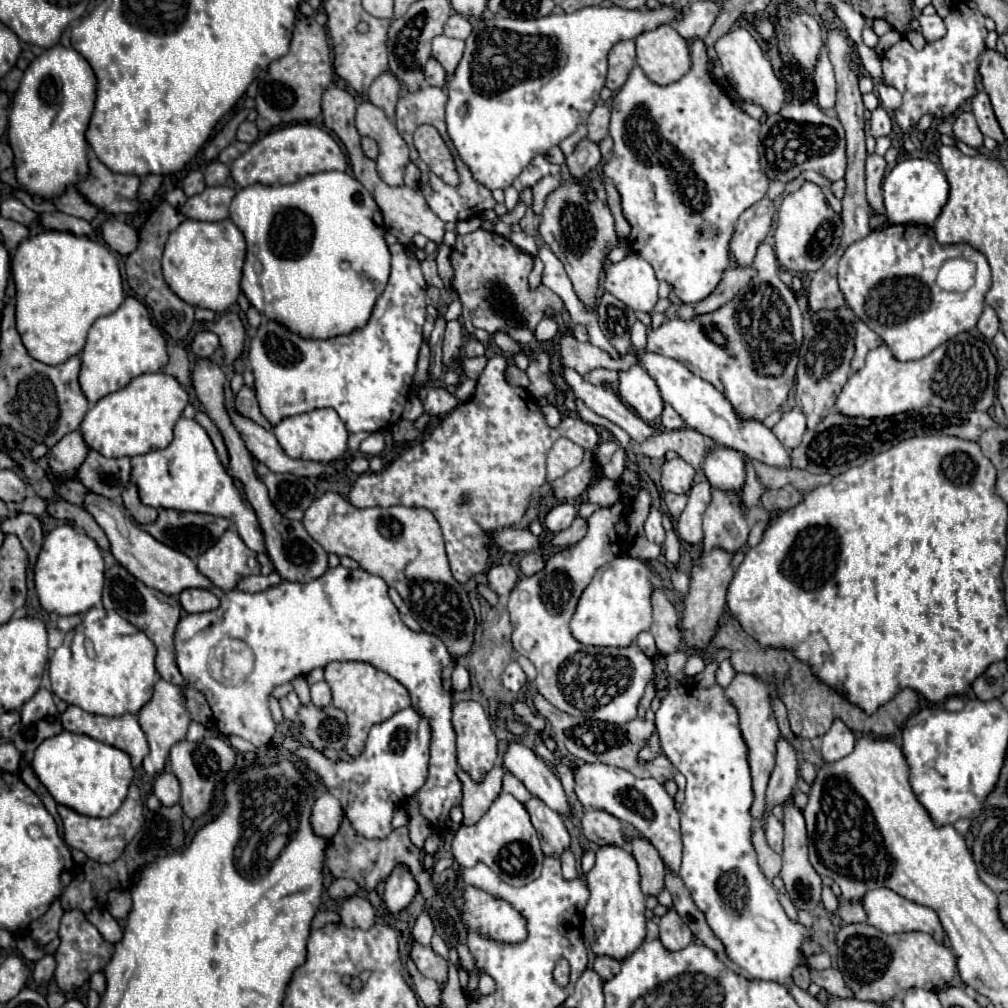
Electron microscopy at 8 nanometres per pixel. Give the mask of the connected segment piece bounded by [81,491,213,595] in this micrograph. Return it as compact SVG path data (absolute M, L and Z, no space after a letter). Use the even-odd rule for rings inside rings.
M85 493L83 497L83 505L81 505L87 513L93 515L93 519L99 523L99 527L105 531L107 539L111 541L111 553L113 557L139 581L143 581L147 587L153 587L165 595L179 595L183 589L191 589L191 587L205 587L205 589L213 589L213 585L209 583L209 579L205 579L205 575L201 575L195 567L195 563L159 543L157 539L153 539L147 531L143 531L141 527L137 527L137 523L133 523L133 519L129 515L125 515L125 509L121 505L117 505L111 499L105 499L103 495L97 493Z

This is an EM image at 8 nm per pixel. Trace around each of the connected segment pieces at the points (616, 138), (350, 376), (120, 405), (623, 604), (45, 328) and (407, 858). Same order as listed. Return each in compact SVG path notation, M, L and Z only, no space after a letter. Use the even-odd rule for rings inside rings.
M695 41L691 45L691 51L693 51L693 67L687 75L683 75L679 81L671 83L671 85L657 85L657 83L651 83L643 69L639 65L635 65L625 81L625 85L617 91L617 95L613 97L613 103L611 103L611 127L609 127L609 133L613 137L613 157L611 161L603 167L603 173L615 183L617 191L621 193L621 205L623 205L623 215L627 217L627 221L631 223L631 237L629 237L629 245L631 249L643 257L653 269L655 269L655 275L657 279L665 279L673 285L673 291L675 295L683 301L683 303L697 303L701 299L705 299L719 283L721 279L721 273L725 271L727 263L729 263L729 239L733 235L733 229L735 229L735 223L737 223L737 217L747 209L751 207L753 203L761 201L767 193L767 185L769 181L765 179L765 175L761 175L761 163L759 163L759 153L757 153L757 143L759 143L759 131L761 131L761 125L757 119L749 117L747 113L739 111L731 99L721 91L721 87L717 87L715 79L707 73L707 53L705 53L705 45L703 41Z
M393 243L389 249L393 255L389 283L361 331L327 341L303 339L281 323L263 319L251 339L247 359L255 375L259 409L271 427L287 417L321 407L335 409L349 433L373 433L399 423L423 341L427 283L417 257L405 245Z
M145 373L135 377L125 389L115 391L103 399L99 399L83 417L81 423L81 433L89 449L101 451L105 457L135 457L135 455L145 455L157 449L165 449L171 439L173 439L173 427L177 419L183 415L183 409L189 403L187 391L177 383L175 377L165 375L165 373Z
M617 557L599 567L591 583L579 597L575 615L571 617L571 633L583 645L627 647L641 631L651 627L651 571L633 557Z
M43 231L25 239L13 255L13 279L17 289L17 331L29 355L45 365L61 365L65 359L77 355L85 345L91 325L99 317L113 313L125 299L116 254L89 237L77 237L73 233Z
M343 819L339 831L329 839L329 845L327 845L327 849L325 849L325 865L327 865L327 869L329 869L329 873L331 873L333 877L347 877L347 879L353 877L357 883L361 883L361 887L363 887L363 879L361 879L359 871L365 871L365 873L367 873L367 877L365 877L365 889L367 889L367 891L375 889L375 885L377 885L379 881L385 881L385 879L391 875L391 871L395 869L395 865L405 865L405 867L413 873L413 877L415 877L415 881L417 881L417 885L419 885L419 891L421 891L421 895L423 895L423 899L425 899L425 907L431 909L433 919L437 919L437 921L441 923L441 927L445 929L445 935L455 943L455 951L457 951L457 955L459 955L461 967L463 967L465 971L473 971L473 969L475 969L475 957L471 955L469 947L461 941L459 931L457 931L457 923L449 917L447 907L445 907L445 899L441 897L441 893L439 893L439 889L437 889L437 883L433 881L431 873L425 871L425 867L421 865L421 861L419 861L419 849L409 841L409 829L407 829L407 827L393 829L387 839L373 839L373 841L371 841L371 839L365 839L365 837L357 835L357 833L353 831L351 823L349 823L347 819Z

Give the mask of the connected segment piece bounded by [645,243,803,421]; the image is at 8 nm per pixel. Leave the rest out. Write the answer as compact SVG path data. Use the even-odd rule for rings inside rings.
M769 243L757 247L753 259L755 277L743 287L735 299L713 313L699 315L691 321L669 319L647 335L645 351L673 357L689 367L691 373L713 383L737 411L745 417L763 421L765 415L777 411L795 383L799 347L803 341L803 315L793 291L779 279L775 251ZM753 333L753 355L749 335ZM759 355L759 359L755 359Z

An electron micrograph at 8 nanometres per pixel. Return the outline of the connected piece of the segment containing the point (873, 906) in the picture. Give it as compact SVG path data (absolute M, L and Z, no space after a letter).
M887 887L869 891L863 899L863 907L867 911L867 923L883 933L925 931L937 943L943 943L945 933L937 913L931 907L909 901Z

